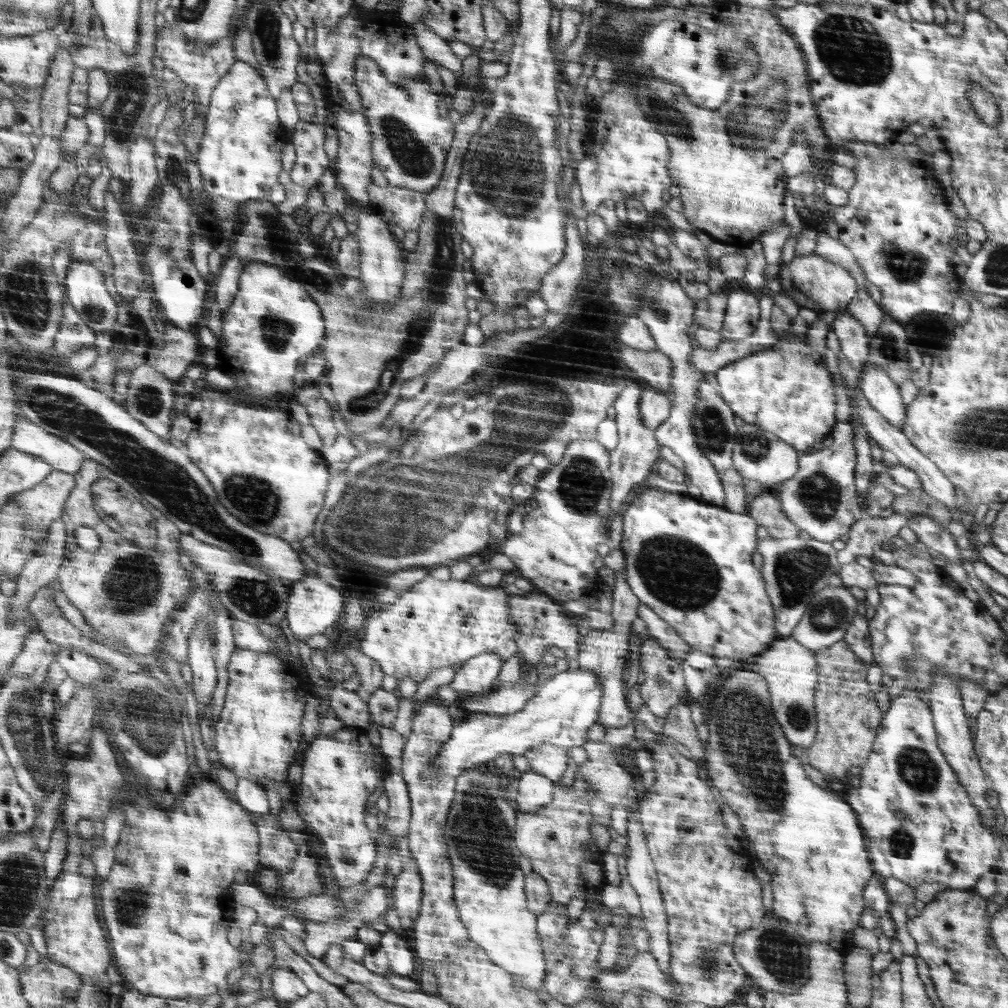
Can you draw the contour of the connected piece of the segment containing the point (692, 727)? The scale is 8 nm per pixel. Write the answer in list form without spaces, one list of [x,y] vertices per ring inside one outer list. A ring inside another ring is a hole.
[[[676,704],[668,714],[664,724],[664,737],[668,740],[677,740],[688,748],[692,758],[703,762],[706,757],[705,743],[700,741],[696,724],[690,717],[690,709],[686,704]]]

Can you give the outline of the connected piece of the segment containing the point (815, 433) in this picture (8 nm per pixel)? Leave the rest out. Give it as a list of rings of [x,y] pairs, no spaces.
[[[788,332],[774,349],[738,358],[732,364],[726,364],[724,368],[716,370],[716,388],[722,400],[734,411],[735,416],[740,416],[746,423],[758,425],[764,431],[774,433],[784,442],[806,452],[806,448],[810,446],[820,446],[820,440],[827,436],[832,426],[836,424],[834,386],[830,380],[832,376],[828,376],[826,369],[828,368],[824,364],[819,364],[808,353],[806,338],[798,338],[793,332]]]

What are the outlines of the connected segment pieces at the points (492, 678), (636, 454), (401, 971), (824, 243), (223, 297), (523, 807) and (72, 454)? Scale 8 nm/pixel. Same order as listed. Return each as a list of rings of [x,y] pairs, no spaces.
[[[486,652],[470,658],[462,664],[462,668],[455,672],[449,683],[455,691],[491,692],[496,688],[497,677],[504,664],[503,658],[494,652]]]
[[[630,381],[630,384],[625,387],[625,390],[614,402],[614,408],[616,410],[615,421],[619,441],[616,447],[609,451],[611,456],[611,469],[613,471],[613,490],[612,497],[610,498],[613,514],[619,512],[621,506],[624,506],[623,502],[631,492],[634,484],[643,482],[651,472],[654,462],[657,462],[661,458],[659,455],[661,446],[654,436],[654,431],[648,429],[648,427],[642,423],[642,415],[640,415],[640,411],[638,411],[638,404],[640,404],[644,387],[645,383],[643,383],[643,381],[640,383],[638,383],[638,381]]]
[[[390,929],[379,934],[378,947],[386,952],[389,970],[400,976],[410,976],[417,964],[410,940],[402,933]]]
[[[822,232],[818,234],[814,253],[826,257],[834,264],[840,264],[850,272],[857,284],[868,288],[869,282],[862,271],[862,267],[856,263],[856,257],[848,250],[848,247],[838,239],[830,237],[830,235]]]
[[[234,255],[226,261],[220,270],[215,291],[218,304],[220,304],[223,313],[226,313],[232,307],[232,303],[234,303],[234,295],[236,295],[239,288],[240,274],[242,274],[245,265],[238,255]]]
[[[528,770],[519,778],[514,805],[521,812],[538,812],[554,799],[554,781]]]
[[[20,414],[17,418],[12,441],[14,449],[44,458],[56,469],[67,473],[78,473],[90,459],[75,444],[42,428],[26,415]]]

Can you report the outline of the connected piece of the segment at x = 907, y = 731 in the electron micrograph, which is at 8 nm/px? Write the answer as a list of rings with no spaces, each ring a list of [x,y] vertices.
[[[906,690],[898,697],[890,700],[890,707],[884,712],[881,723],[878,725],[876,738],[872,745],[872,751],[866,759],[866,763],[861,766],[862,774],[858,777],[860,779],[860,787],[852,789],[848,792],[848,800],[850,806],[856,811],[858,816],[858,822],[865,827],[867,835],[870,835],[870,842],[875,842],[876,846],[879,846],[883,852],[888,864],[890,864],[892,877],[905,882],[914,888],[915,898],[921,900],[925,904],[934,901],[934,898],[938,897],[938,894],[945,892],[946,890],[973,890],[977,884],[977,881],[981,880],[985,874],[992,873],[1000,868],[1000,850],[994,842],[994,836],[990,829],[986,829],[986,826],[982,825],[982,820],[978,816],[978,810],[972,806],[971,799],[968,798],[969,794],[964,792],[962,784],[958,775],[954,773],[954,769],[950,766],[948,758],[942,753],[942,749],[936,744],[936,732],[934,732],[934,725],[932,724],[932,715],[928,706],[918,698],[918,694],[914,690]]]

